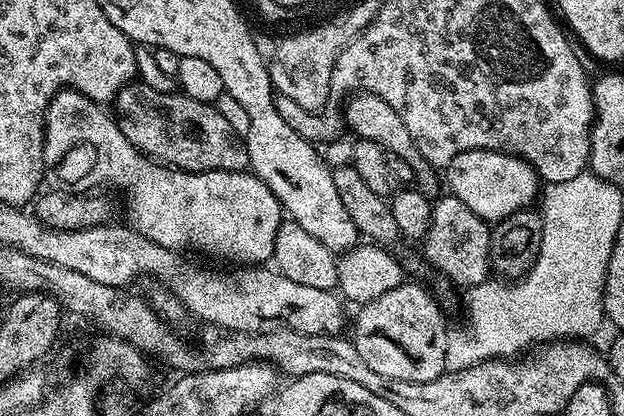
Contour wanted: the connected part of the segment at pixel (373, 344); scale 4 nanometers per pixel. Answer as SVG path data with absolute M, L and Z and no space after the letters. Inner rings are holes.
M405 283L394 287L394 291L386 291L386 295L378 295L370 303L359 306L356 326L350 329L350 340L356 344L358 355L362 355L373 371L378 375L387 375L390 379L406 379L410 383L426 383L430 379L438 379L446 372L446 355L450 340L450 328L440 305L420 285Z

